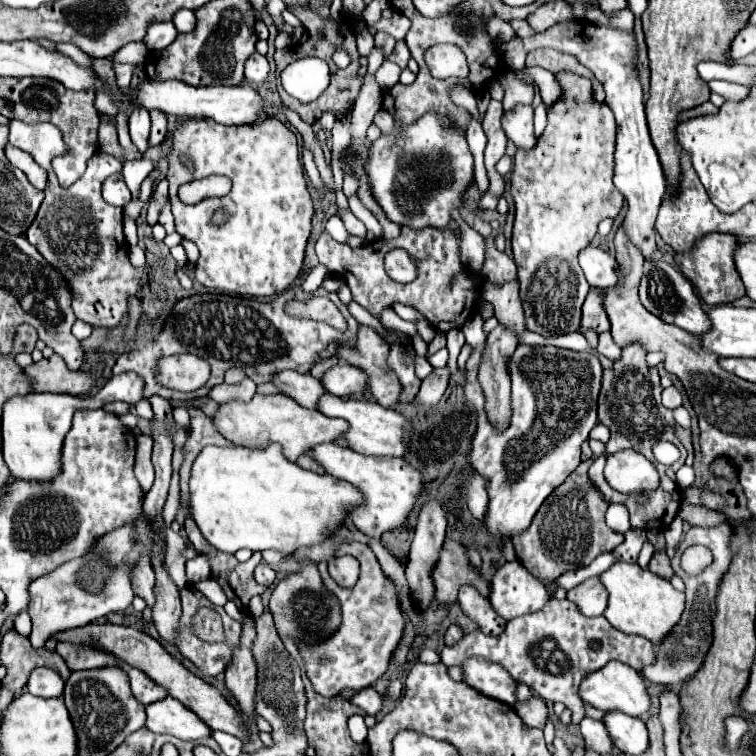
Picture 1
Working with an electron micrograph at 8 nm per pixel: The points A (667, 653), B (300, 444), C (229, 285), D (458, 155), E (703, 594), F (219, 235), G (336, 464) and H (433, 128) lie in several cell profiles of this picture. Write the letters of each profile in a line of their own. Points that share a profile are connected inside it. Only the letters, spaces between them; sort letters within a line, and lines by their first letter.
A E
B
C F
D H
G

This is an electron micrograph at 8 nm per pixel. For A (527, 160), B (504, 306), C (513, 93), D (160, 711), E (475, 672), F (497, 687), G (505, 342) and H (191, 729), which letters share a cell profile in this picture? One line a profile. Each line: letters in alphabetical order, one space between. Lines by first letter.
A
B
C
D H
E F
G

